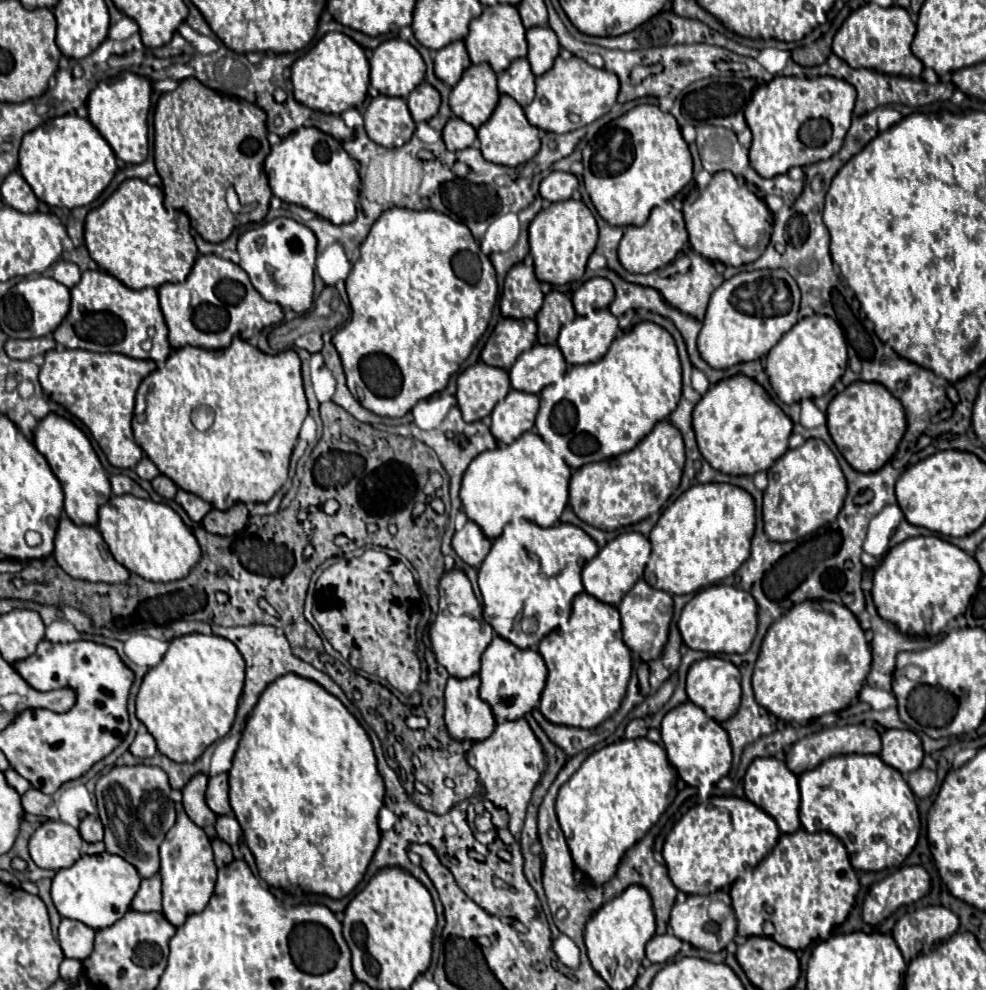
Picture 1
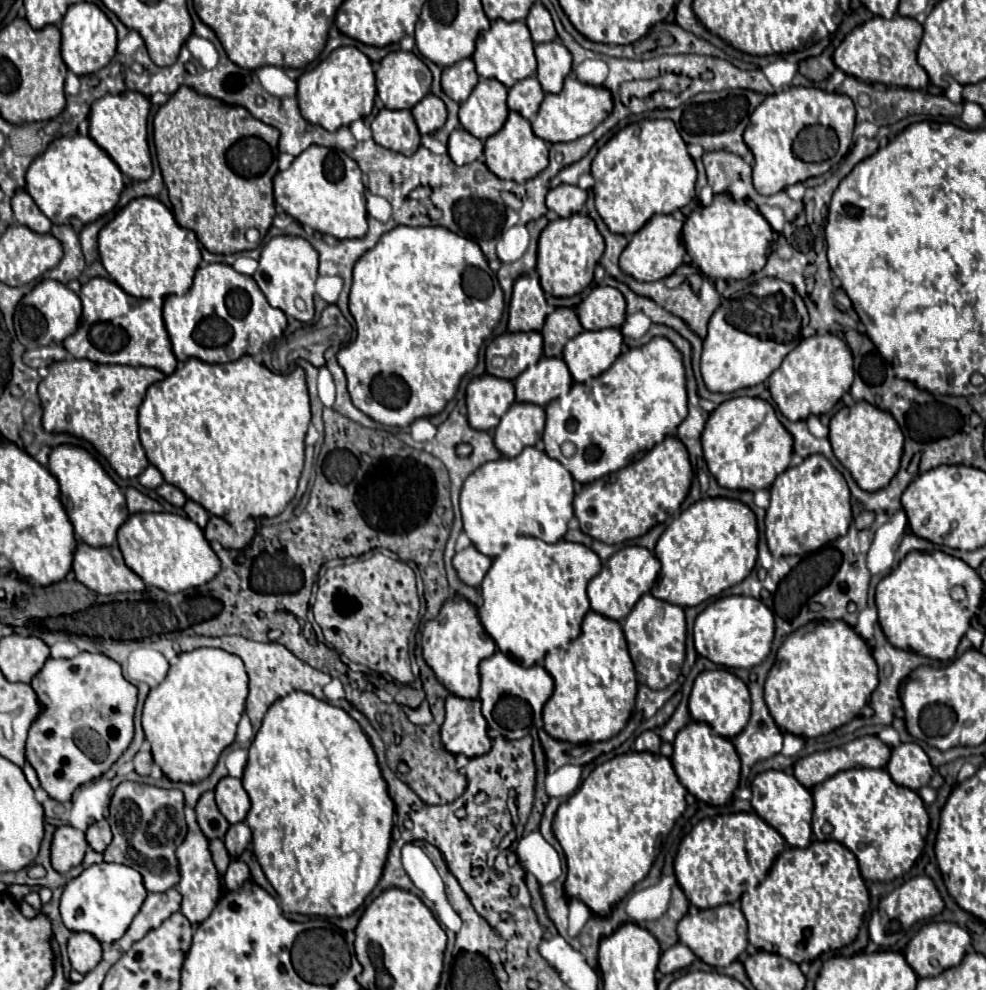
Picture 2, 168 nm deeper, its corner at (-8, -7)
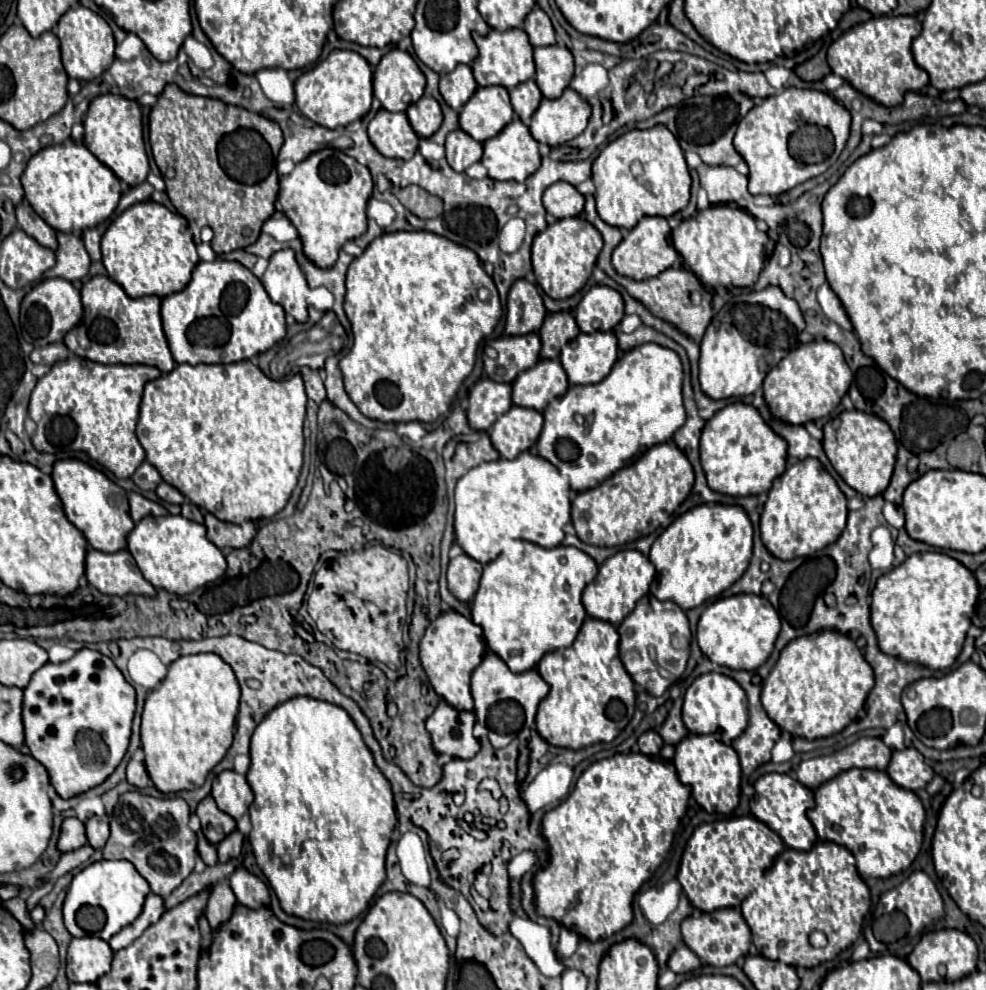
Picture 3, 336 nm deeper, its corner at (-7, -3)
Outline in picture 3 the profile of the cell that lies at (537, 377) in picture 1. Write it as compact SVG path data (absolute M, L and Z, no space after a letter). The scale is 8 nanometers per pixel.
M542 359L512 383L512 403L544 411L550 399L568 391L568 377L556 359Z

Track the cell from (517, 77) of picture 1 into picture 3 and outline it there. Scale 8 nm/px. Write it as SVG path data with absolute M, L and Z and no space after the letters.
M530 79L526 83L520 83L518 87L512 87L510 89L510 99L512 99L514 113L522 119L524 125L528 125L532 113L538 109L538 105L542 101L542 93L540 93L536 81Z

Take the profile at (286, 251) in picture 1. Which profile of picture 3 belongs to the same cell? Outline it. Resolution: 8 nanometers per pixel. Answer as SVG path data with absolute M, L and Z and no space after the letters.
M282 249L274 253L260 281L268 297L274 303L282 305L282 309L288 315L292 315L298 323L304 323L308 319L306 295L310 289L306 285L306 277L302 275L302 269L294 259L294 251Z

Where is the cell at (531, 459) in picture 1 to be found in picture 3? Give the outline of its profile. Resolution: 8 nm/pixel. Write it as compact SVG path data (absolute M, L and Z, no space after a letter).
M524 451L512 461L498 459L470 469L462 479L458 479L454 499L456 499L454 513L456 545L460 545L468 557L476 559L482 565L494 561L500 555L504 541L508 539L530 541L546 549L558 547L564 539L564 525L570 521L570 485L552 463L530 451Z

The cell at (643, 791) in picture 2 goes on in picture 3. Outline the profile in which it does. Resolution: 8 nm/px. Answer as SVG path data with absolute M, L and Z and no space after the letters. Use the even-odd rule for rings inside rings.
M618 753L590 765L578 777L566 801L546 811L542 817L542 837L546 839L550 859L548 865L538 869L538 873L532 877L536 913L558 921L562 927L592 943L628 927L634 919L632 901L638 889L664 861L672 845L676 827L686 813L688 797L690 787L680 783L674 763L660 757L648 757L642 753ZM654 807L658 807L658 811L654 813L656 819L650 825L650 815Z

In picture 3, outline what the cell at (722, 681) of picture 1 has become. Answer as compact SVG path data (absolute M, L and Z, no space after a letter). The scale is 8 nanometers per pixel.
M704 673L694 679L694 683L688 687L684 695L684 705L682 705L682 719L684 725L688 727L690 733L712 733L716 735L722 743L730 745L736 737L740 737L748 725L748 699L742 687L722 675L722 673Z

